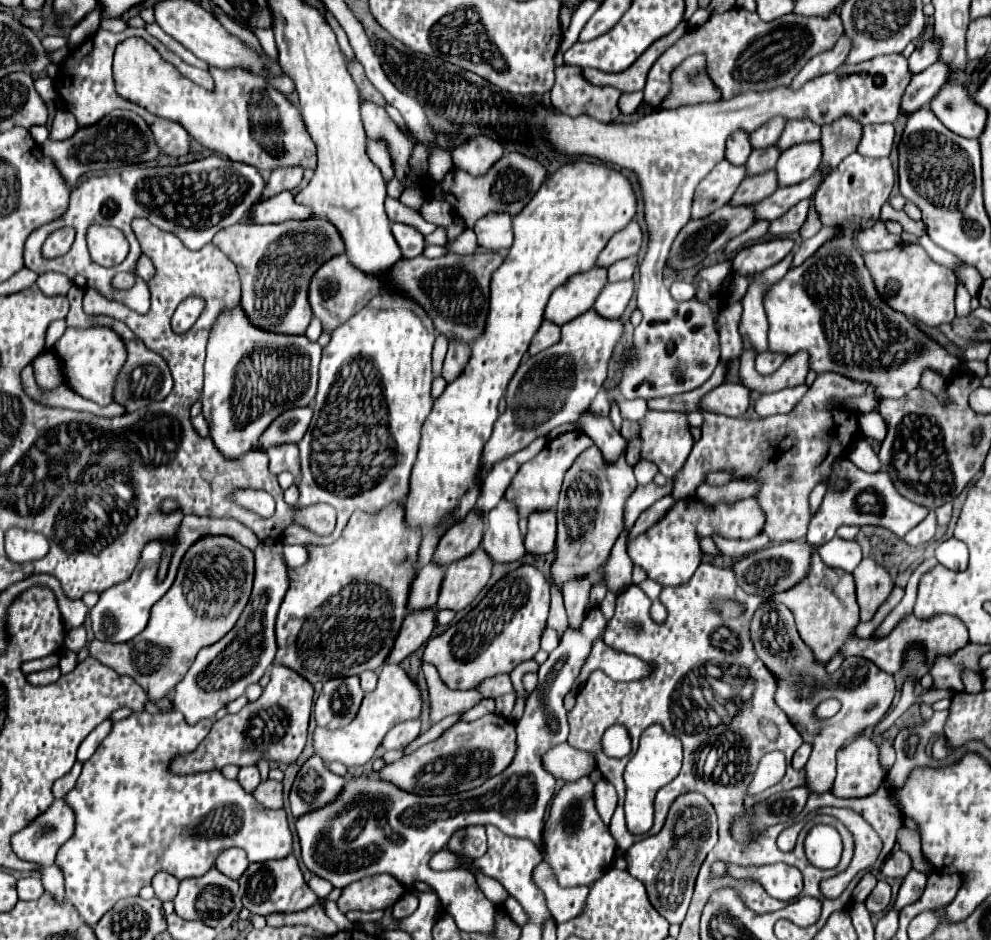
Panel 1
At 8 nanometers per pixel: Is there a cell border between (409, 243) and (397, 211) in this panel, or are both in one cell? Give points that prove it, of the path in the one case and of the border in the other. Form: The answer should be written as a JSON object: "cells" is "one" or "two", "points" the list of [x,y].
{"cells":"two","points":[[393,222],[402,222],[406,225],[411,225],[412,227],[418,229],[418,231],[420,231],[420,233],[423,233],[425,236]]}

